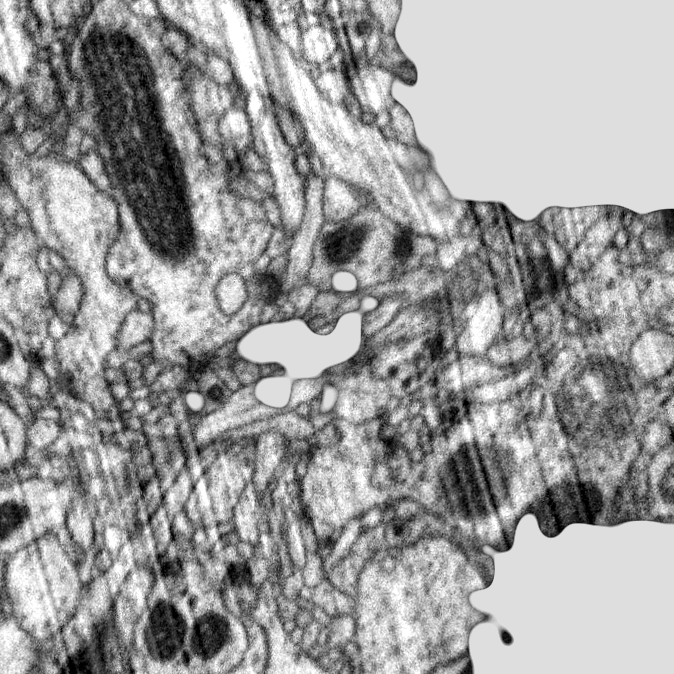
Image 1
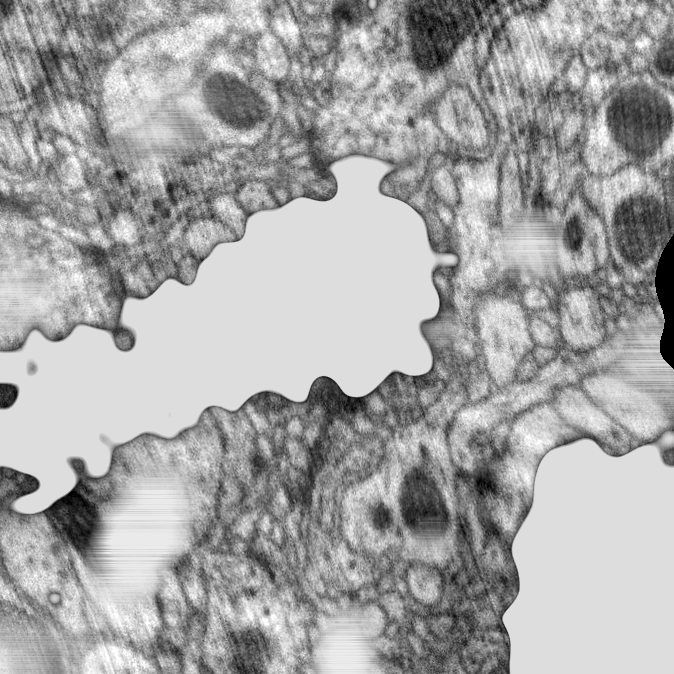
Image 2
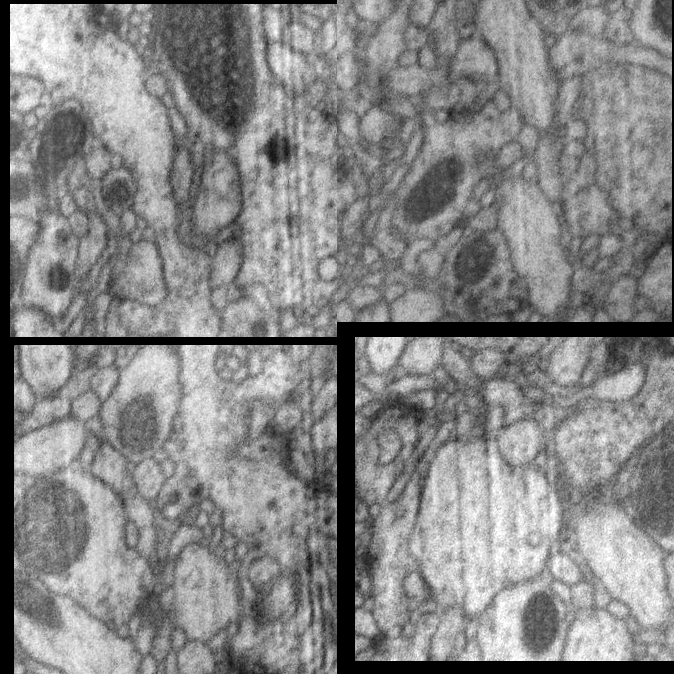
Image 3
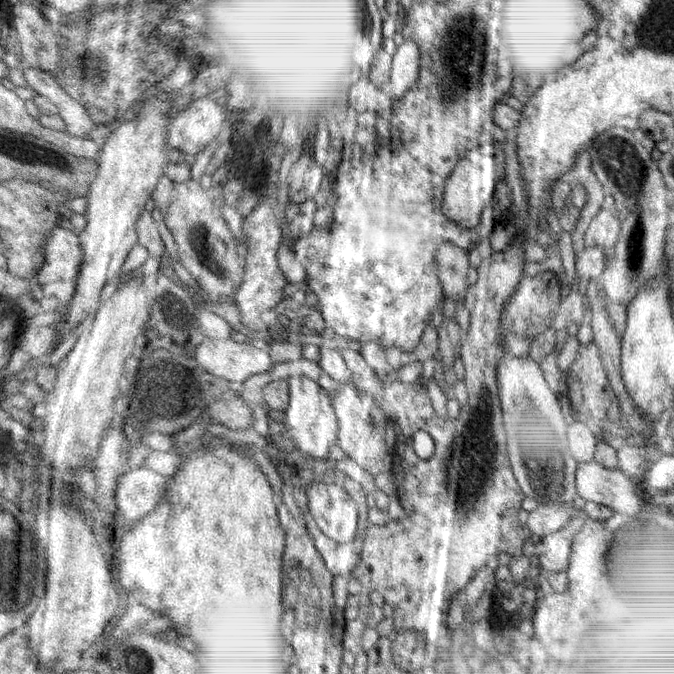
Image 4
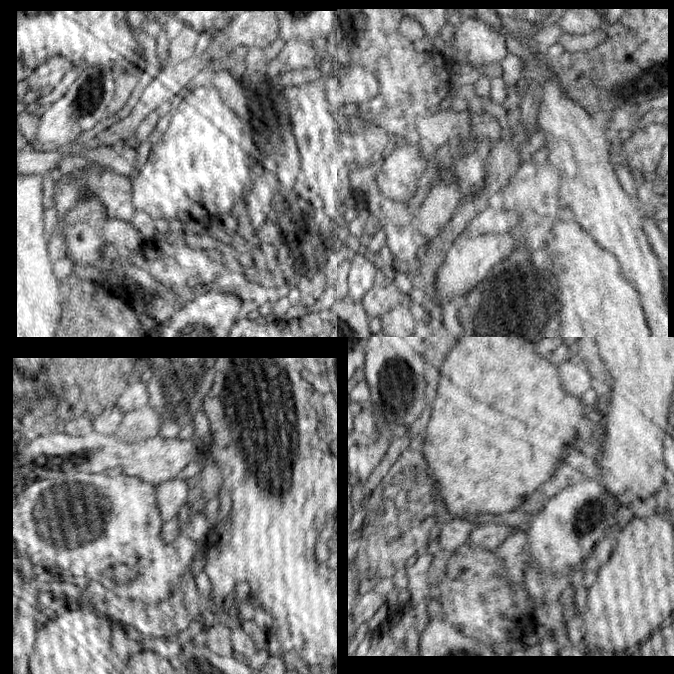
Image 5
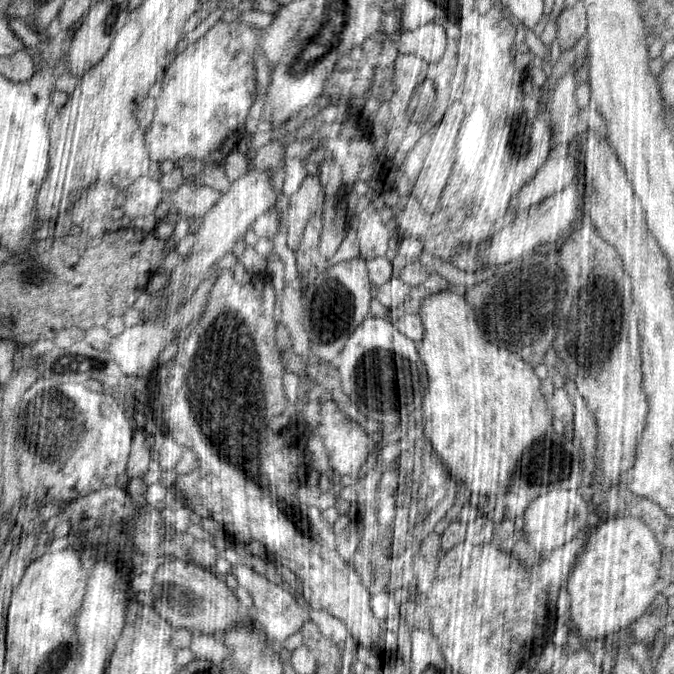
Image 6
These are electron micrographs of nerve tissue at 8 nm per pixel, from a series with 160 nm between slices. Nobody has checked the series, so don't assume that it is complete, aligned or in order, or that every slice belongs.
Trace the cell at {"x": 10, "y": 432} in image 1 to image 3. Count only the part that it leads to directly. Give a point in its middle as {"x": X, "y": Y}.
{"x": 47, "y": 360}

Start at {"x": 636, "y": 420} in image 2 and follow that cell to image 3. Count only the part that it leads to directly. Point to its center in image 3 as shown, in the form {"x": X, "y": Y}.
{"x": 48, "y": 450}

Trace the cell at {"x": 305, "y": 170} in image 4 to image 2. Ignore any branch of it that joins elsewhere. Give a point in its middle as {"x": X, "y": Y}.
{"x": 273, "y": 61}

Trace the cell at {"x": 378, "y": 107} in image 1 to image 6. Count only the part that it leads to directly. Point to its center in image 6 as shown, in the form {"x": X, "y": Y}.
{"x": 526, "y": 3}

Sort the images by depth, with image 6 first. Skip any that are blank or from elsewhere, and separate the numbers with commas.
6, 5, 4, 3, 2, 1

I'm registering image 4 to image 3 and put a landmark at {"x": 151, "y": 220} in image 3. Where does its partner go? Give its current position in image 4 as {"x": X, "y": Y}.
{"x": 544, "y": 245}

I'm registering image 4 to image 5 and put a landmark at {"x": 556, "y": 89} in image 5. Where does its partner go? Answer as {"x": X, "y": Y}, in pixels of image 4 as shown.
{"x": 108, "y": 179}

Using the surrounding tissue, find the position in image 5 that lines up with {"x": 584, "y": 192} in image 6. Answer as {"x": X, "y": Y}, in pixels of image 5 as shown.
{"x": 582, "y": 217}

